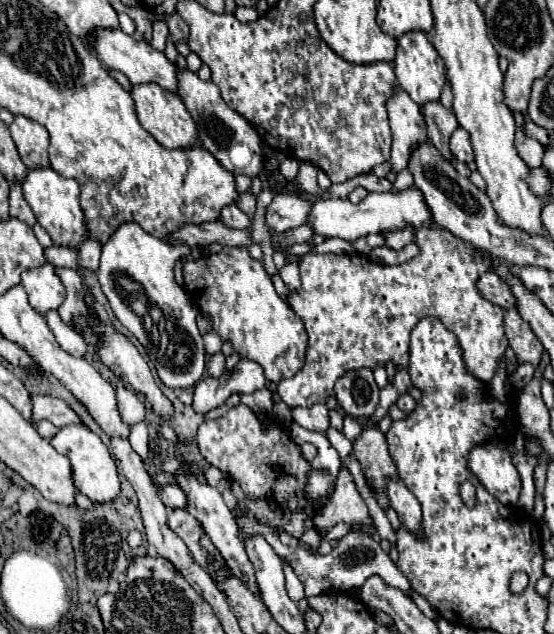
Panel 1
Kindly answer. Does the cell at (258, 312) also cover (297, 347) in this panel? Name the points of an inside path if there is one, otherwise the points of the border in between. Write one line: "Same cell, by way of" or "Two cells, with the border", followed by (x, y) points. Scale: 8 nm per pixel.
Same cell, by way of (275, 332)

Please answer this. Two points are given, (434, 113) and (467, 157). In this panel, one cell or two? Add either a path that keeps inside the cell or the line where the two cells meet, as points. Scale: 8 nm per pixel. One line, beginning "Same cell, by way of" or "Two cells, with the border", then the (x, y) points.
Two cells, with the border (458, 162), (453, 153), (451, 153), (450, 140), (455, 129), (460, 126)

